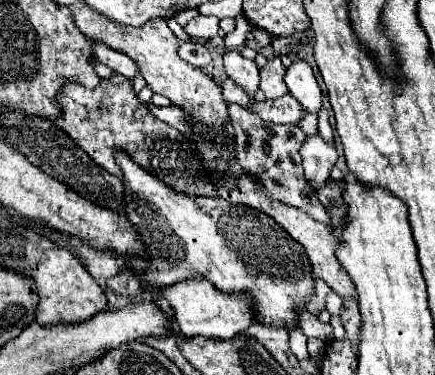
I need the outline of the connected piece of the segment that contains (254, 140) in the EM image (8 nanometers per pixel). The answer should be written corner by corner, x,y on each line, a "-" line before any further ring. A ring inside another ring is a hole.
229,104
229,120
235,128
235,140
237,140
237,160
243,170
247,170
255,180
259,180
261,186
265,186
267,196
281,200
289,206
305,210
311,218
319,220
321,224
331,228
331,218
327,216
323,204
319,204
319,198
315,196
315,190
307,184
301,168
301,156
299,148
305,140
305,134
299,126
291,124
269,124
263,122
257,114
247,112
239,104

